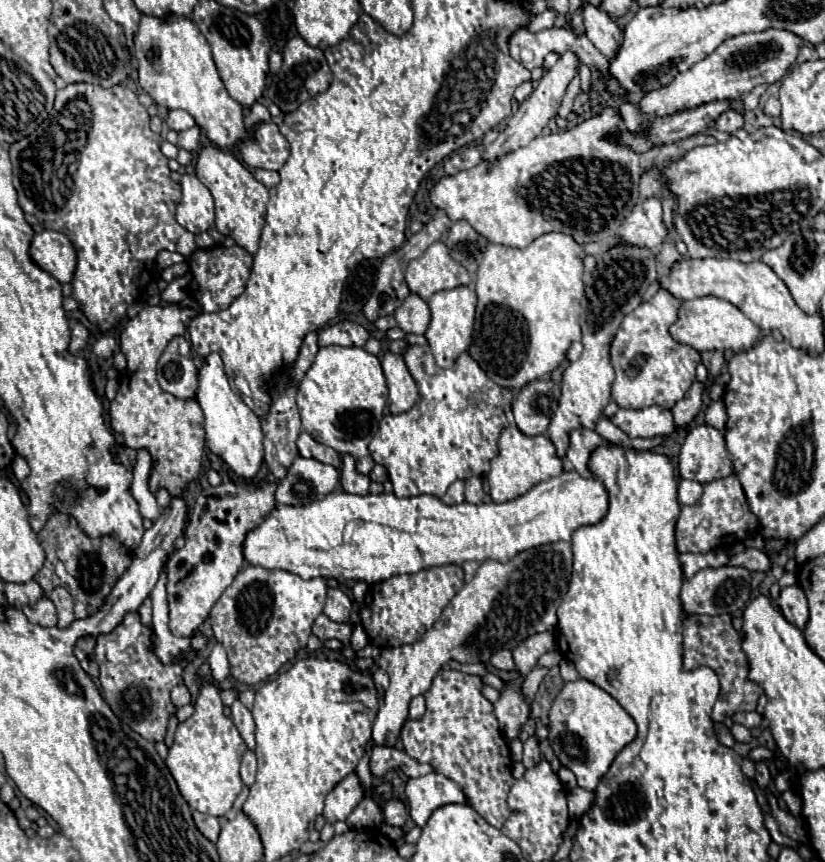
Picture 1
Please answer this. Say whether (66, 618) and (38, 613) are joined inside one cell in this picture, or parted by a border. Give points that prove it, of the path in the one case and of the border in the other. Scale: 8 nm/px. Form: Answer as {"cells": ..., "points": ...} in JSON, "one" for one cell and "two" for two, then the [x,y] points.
{"cells":"two","points":[[47,594],[49,600],[51,600],[51,602],[53,602],[53,604],[55,605],[58,614],[57,626]]}

